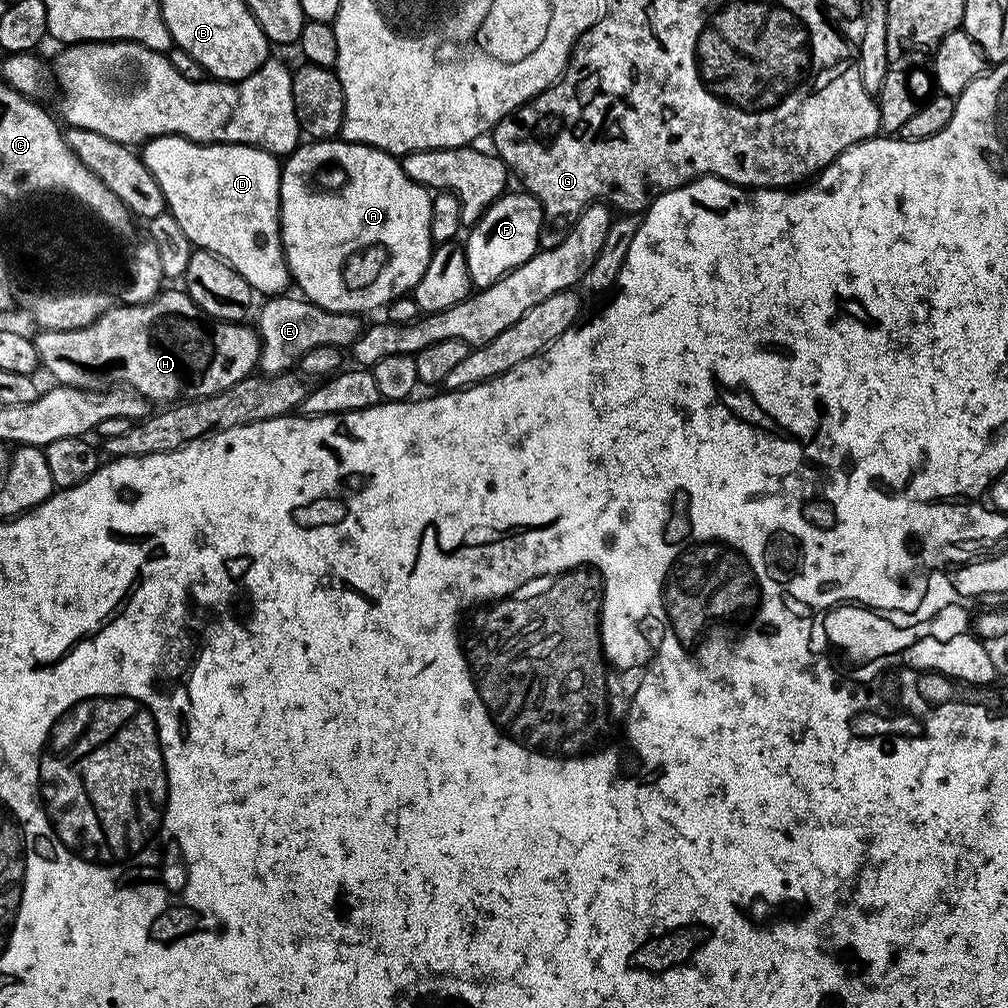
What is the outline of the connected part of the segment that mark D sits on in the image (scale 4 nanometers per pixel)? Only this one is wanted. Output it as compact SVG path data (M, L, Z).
M153 136L143 145L142 159L193 249L221 256L261 297L289 291L280 237L282 164L273 153L253 144L199 144L184 136Z

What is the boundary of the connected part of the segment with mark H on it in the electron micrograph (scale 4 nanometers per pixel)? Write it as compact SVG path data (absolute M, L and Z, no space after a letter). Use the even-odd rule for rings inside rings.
M161 291L159 296L145 304L117 303L102 313L90 326L76 330L35 333L40 368L53 376L57 385L75 388L114 388L127 386L150 402L183 402L198 400L201 396L213 396L234 382L242 382L257 371L260 363L260 337L255 327L244 322L216 320L208 316L194 303L187 292Z

